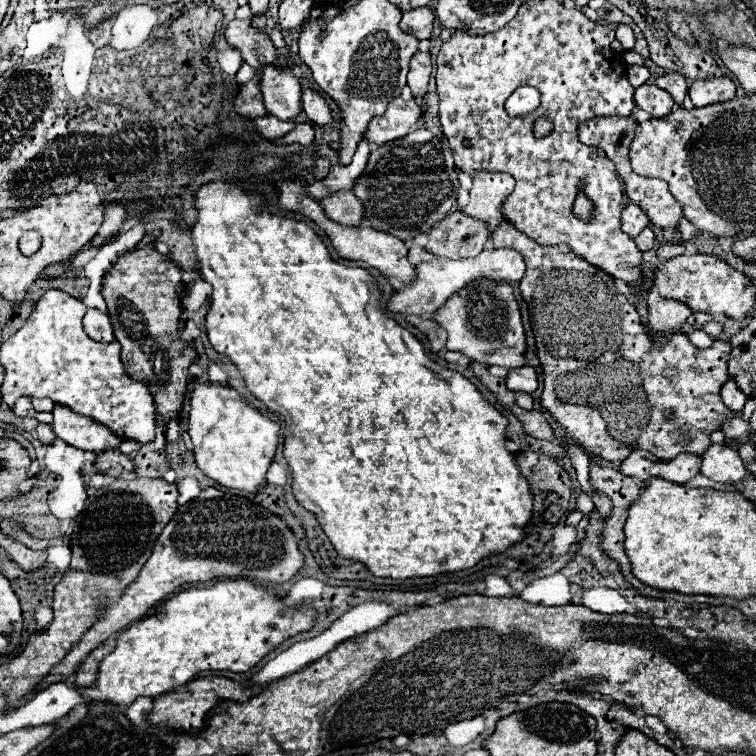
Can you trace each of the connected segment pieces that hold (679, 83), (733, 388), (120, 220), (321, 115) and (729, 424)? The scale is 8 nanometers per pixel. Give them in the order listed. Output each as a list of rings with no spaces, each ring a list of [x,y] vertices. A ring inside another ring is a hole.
[[[664,73],[662,77],[656,79],[656,85],[658,85],[660,89],[668,91],[668,93],[674,97],[676,105],[682,105],[684,97],[686,97],[688,85],[686,85],[686,79],[684,79],[680,73]]]
[[[730,379],[724,387],[722,387],[722,399],[728,405],[730,411],[734,413],[742,413],[744,403],[746,403],[746,395],[740,391],[740,387],[736,385],[734,379]]]
[[[120,201],[108,203],[106,209],[104,209],[104,223],[100,225],[96,237],[94,237],[90,243],[92,243],[94,247],[100,247],[100,245],[110,243],[110,241],[120,233],[126,217],[128,217],[126,205],[122,205]]]
[[[304,89],[302,93],[302,109],[308,115],[310,121],[318,123],[318,125],[328,125],[332,121],[332,113],[330,107],[326,105],[326,101],[312,89]]]
[[[734,415],[730,419],[726,419],[722,425],[720,425],[720,431],[726,435],[726,437],[732,437],[732,439],[746,439],[750,435],[750,423],[744,421],[740,415]]]

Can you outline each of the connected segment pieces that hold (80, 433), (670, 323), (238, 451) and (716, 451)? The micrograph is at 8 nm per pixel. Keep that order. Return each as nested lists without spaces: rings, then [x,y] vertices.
[[[54,407],[52,413],[54,413],[52,429],[56,437],[72,447],[98,453],[108,447],[120,445],[120,439],[116,439],[112,431],[92,423],[92,419],[84,415],[76,415],[74,411],[68,411],[68,407]]]
[[[652,297],[648,305],[650,313],[650,329],[654,331],[654,341],[662,343],[664,339],[670,337],[672,331],[680,329],[682,323],[692,315],[686,303],[678,299],[664,299],[664,297]]]
[[[198,383],[192,401],[190,401],[190,421],[188,421],[188,435],[194,443],[194,459],[196,465],[222,487],[240,489],[250,493],[260,493],[266,485],[266,473],[274,459],[278,439],[280,439],[280,425],[268,417],[264,417],[258,409],[252,409],[250,403],[236,393],[232,387],[214,385],[214,383]]]
[[[710,445],[700,463],[700,473],[716,483],[734,483],[748,475],[736,449],[728,445]]]

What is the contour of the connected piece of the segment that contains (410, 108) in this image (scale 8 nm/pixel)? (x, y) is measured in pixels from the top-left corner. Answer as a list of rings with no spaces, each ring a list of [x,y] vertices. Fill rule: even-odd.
[[[396,97],[388,105],[388,109],[382,117],[374,117],[368,123],[368,127],[364,131],[364,139],[368,143],[382,145],[382,143],[388,143],[388,141],[408,135],[414,127],[420,125],[420,121],[422,121],[420,105],[414,99],[404,103],[402,97]]]

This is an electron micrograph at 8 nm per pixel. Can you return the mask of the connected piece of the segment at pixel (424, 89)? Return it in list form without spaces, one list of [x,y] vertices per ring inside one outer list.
[[[416,53],[410,61],[410,73],[408,73],[408,87],[412,89],[412,95],[424,97],[428,93],[428,81],[432,73],[432,61],[430,53]]]

